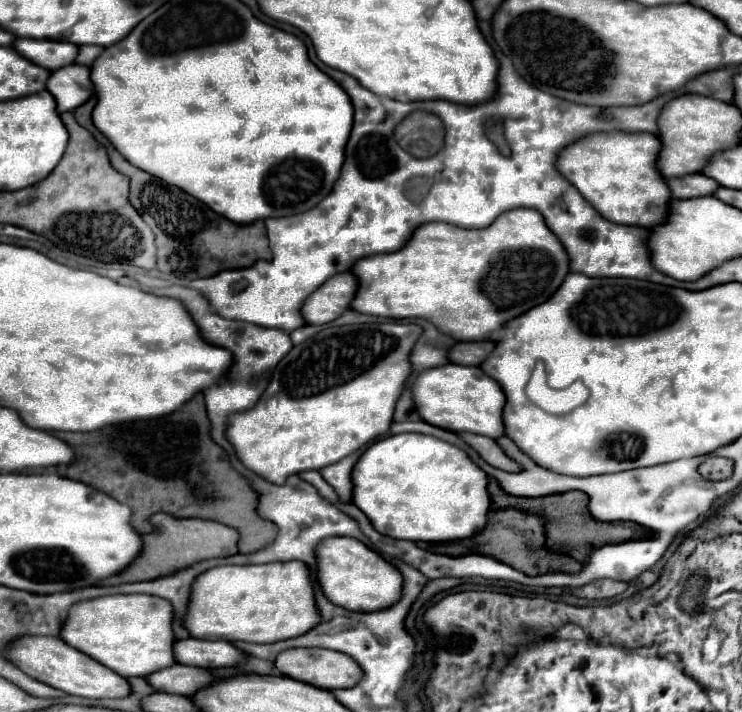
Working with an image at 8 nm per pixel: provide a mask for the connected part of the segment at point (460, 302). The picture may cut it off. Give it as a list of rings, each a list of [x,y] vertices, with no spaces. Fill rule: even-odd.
[[[513,209],[499,215],[491,227],[459,229],[447,223],[429,223],[415,229],[411,241],[395,253],[363,257],[351,267],[359,281],[351,309],[365,315],[389,319],[421,317],[433,323],[441,333],[455,341],[499,341],[503,325],[527,309],[547,301],[569,273],[569,257],[559,239],[547,229],[543,217],[535,209]]]

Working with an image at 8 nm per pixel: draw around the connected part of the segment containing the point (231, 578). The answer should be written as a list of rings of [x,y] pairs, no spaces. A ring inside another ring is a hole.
[[[301,561],[263,565],[219,565],[197,575],[183,625],[191,637],[277,643],[307,633],[319,621],[309,571]]]

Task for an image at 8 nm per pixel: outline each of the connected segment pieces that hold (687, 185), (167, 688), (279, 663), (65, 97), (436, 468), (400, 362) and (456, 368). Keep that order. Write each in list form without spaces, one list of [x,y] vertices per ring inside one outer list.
[[[691,173],[691,177],[669,177],[665,179],[667,187],[671,189],[671,195],[677,199],[693,199],[703,195],[713,195],[719,187],[717,181],[703,177],[699,173]]]
[[[171,665],[171,669],[159,669],[159,673],[151,673],[151,677],[145,677],[147,683],[155,691],[163,693],[175,693],[175,695],[193,695],[195,691],[211,685],[215,677],[199,667],[187,667],[187,665]]]
[[[287,649],[277,655],[275,667],[291,679],[297,679],[321,689],[347,689],[359,683],[359,679],[363,677],[361,667],[349,655],[331,651],[331,649]]]
[[[67,65],[51,71],[47,79],[47,91],[57,101],[57,113],[73,111],[93,95],[93,83],[89,79],[89,67]]]
[[[399,433],[369,445],[351,473],[353,503],[369,517],[381,535],[409,541],[455,541],[481,531],[487,523],[487,475],[455,445],[421,433]]]
[[[369,323],[327,327],[305,343],[295,345],[277,365],[255,407],[233,413],[227,421],[227,441],[233,445],[239,461],[269,483],[285,483],[289,475],[323,469],[383,435],[393,421],[395,403],[409,377],[409,353],[419,335],[421,327],[413,323]]]
[[[455,363],[439,365],[419,373],[413,383],[413,403],[423,421],[449,429],[449,431],[469,431],[497,439],[505,435],[503,429],[503,405],[505,395],[497,381],[487,377],[479,367],[463,367]]]

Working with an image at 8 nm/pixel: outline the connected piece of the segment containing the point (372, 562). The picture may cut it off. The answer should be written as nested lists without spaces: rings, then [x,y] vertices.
[[[327,537],[317,553],[317,581],[327,599],[351,611],[379,611],[399,599],[403,577],[399,571],[353,537]]]

